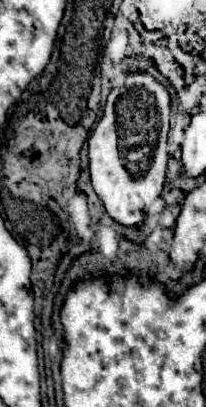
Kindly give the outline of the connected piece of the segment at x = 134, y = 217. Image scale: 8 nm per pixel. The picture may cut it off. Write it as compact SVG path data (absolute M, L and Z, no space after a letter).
M132 71L116 85L104 105L104 117L88 139L92 187L108 215L122 225L140 225L150 203L160 197L168 163L170 95L150 73Z

